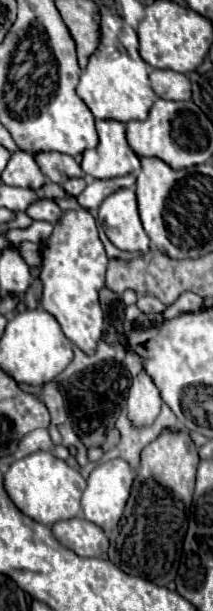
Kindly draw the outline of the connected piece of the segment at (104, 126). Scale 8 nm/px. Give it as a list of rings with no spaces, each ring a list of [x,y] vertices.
[[[97,119],[95,127],[99,133],[99,145],[95,151],[83,153],[83,173],[95,179],[113,179],[137,173],[139,157],[125,139],[125,125],[113,119]]]

